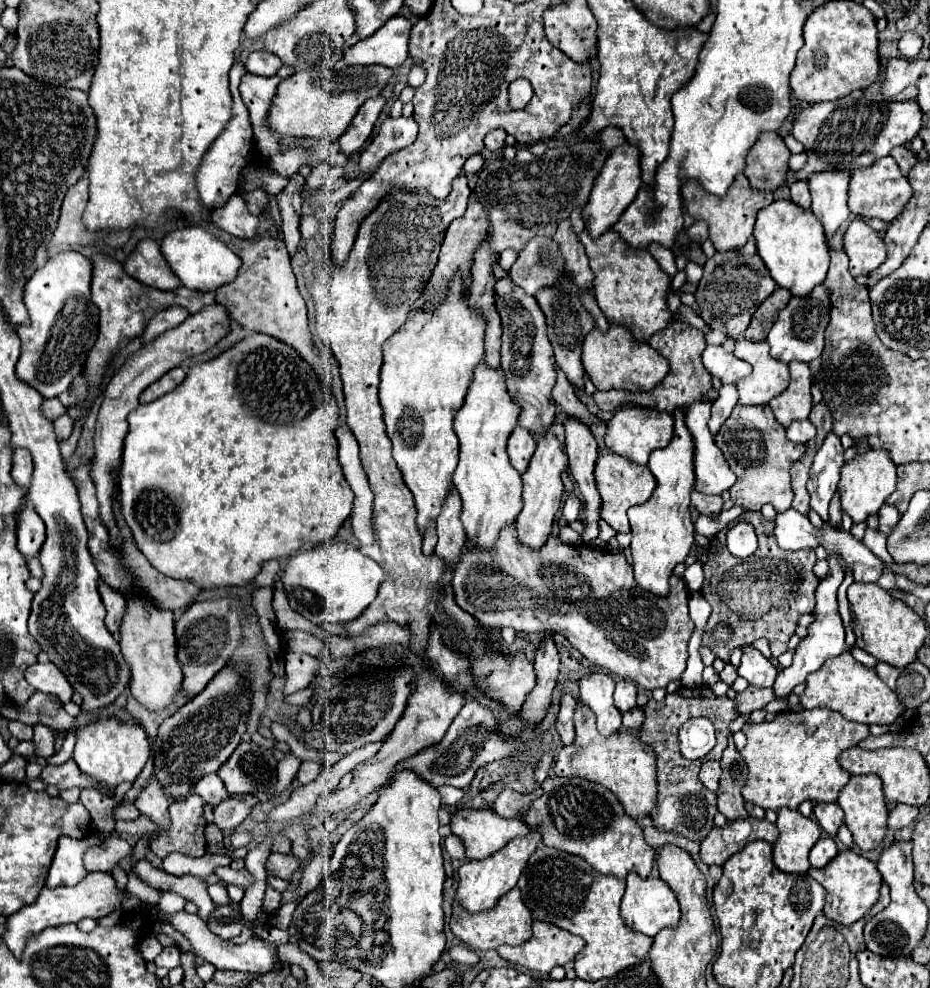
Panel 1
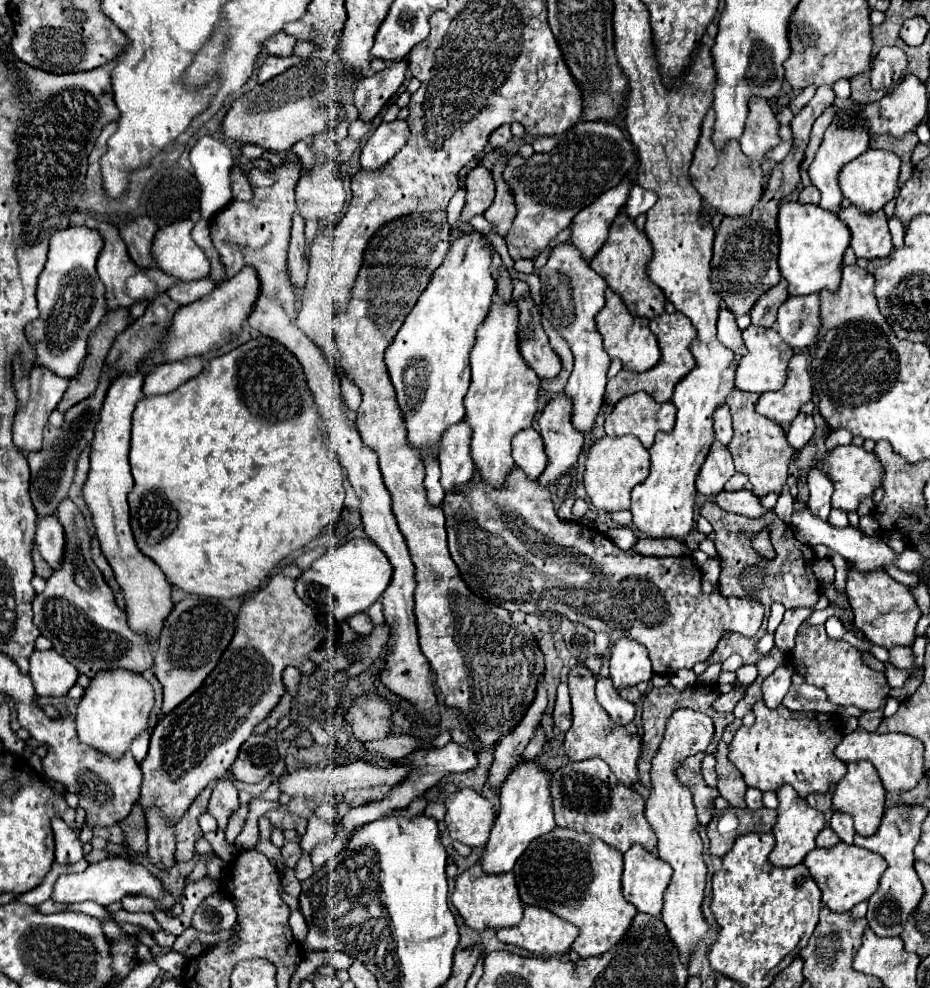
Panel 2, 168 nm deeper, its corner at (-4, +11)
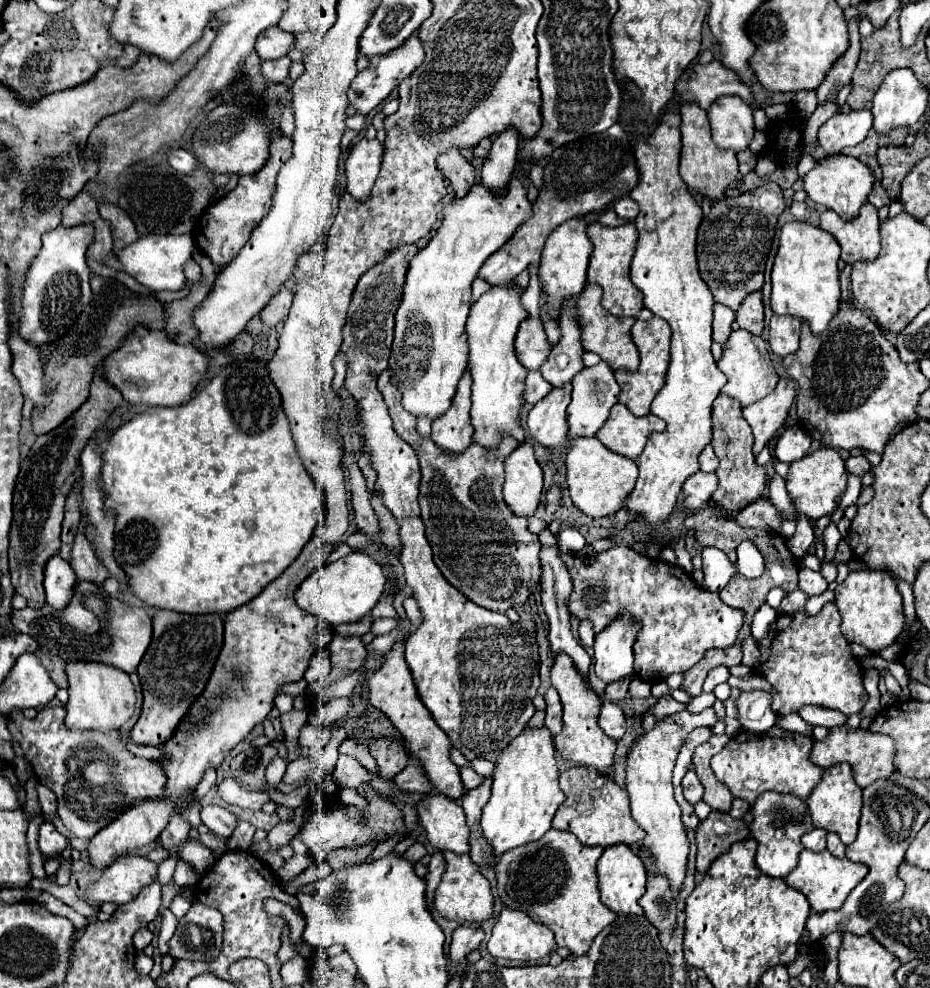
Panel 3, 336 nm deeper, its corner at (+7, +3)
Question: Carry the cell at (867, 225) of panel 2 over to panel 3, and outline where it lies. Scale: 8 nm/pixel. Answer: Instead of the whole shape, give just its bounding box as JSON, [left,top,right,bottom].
[819,204,881,264]

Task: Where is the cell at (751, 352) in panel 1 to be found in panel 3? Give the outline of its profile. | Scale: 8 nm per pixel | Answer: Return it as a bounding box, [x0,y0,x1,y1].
[717,330,779,406]

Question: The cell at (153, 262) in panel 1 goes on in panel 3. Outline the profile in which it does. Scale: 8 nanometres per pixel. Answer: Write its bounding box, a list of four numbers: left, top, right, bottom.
[99,204,139,252]

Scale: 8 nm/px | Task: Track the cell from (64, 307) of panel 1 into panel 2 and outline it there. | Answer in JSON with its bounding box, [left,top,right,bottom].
[26,226,106,378]

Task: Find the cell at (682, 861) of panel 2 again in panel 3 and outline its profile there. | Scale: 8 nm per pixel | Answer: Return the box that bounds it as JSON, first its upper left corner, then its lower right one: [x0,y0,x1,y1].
[625,708,717,894]

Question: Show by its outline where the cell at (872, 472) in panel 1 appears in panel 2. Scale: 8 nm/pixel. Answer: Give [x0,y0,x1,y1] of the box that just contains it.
[820,446,884,512]

